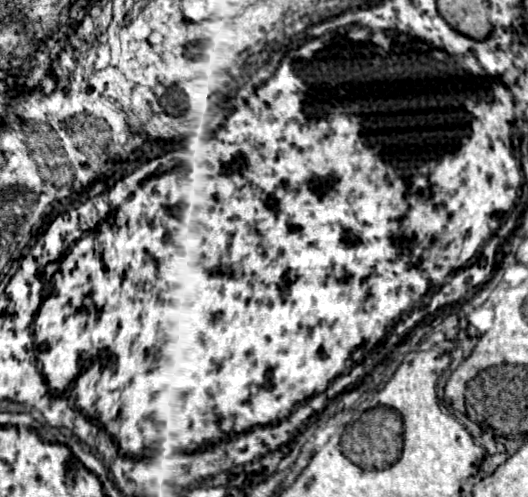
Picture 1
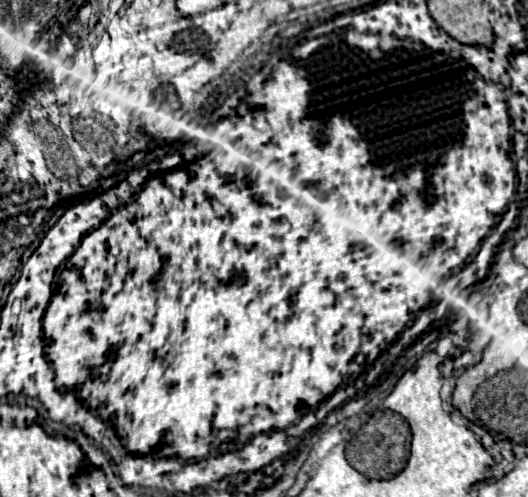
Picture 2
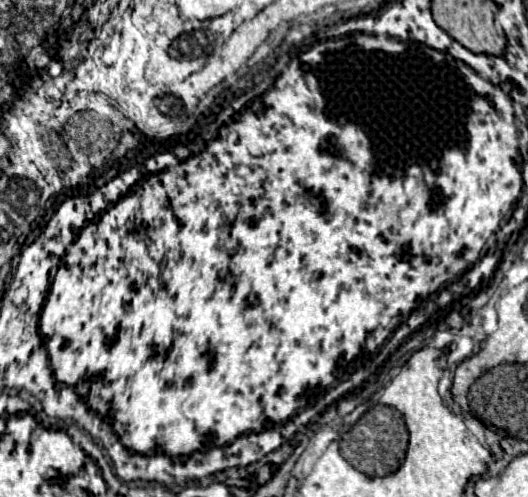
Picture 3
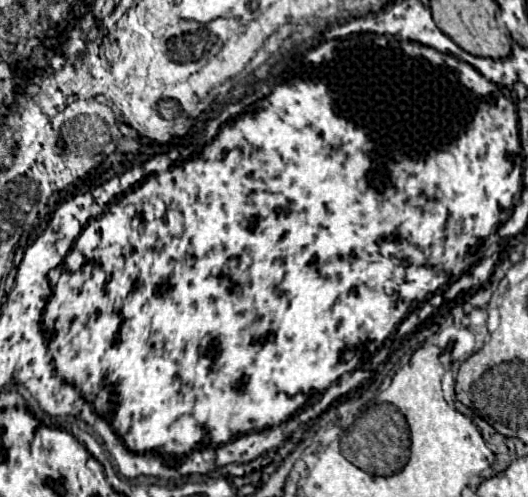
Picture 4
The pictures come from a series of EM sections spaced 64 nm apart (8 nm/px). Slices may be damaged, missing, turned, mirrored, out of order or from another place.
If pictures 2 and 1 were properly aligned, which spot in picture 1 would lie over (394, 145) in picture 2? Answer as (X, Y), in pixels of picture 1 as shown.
(400, 143)

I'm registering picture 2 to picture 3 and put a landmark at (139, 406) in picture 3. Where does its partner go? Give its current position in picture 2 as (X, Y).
(144, 409)

